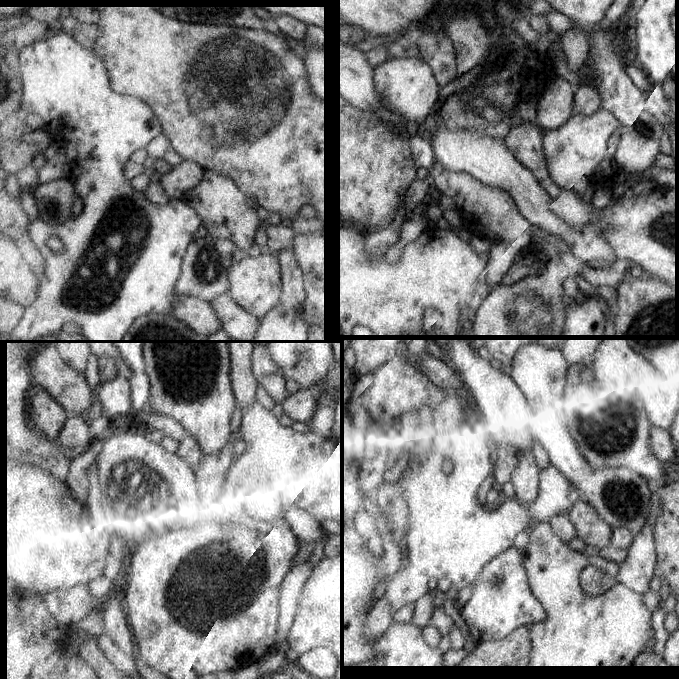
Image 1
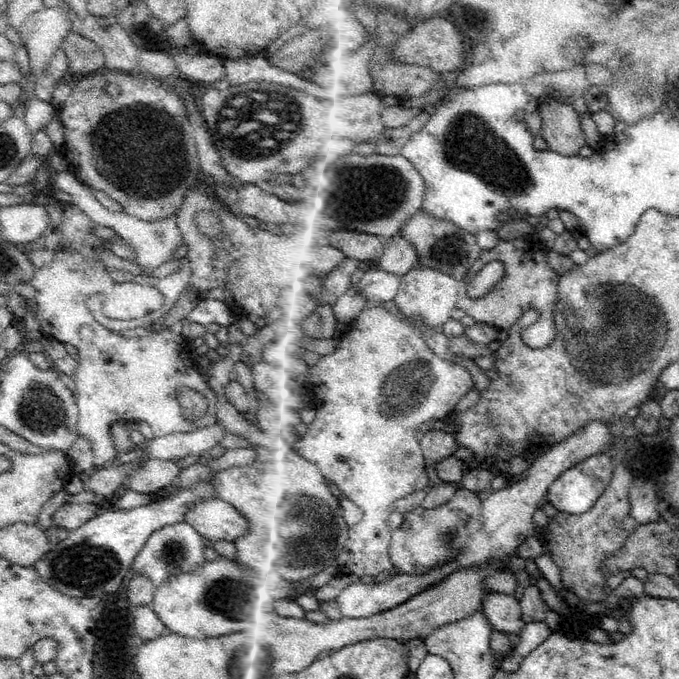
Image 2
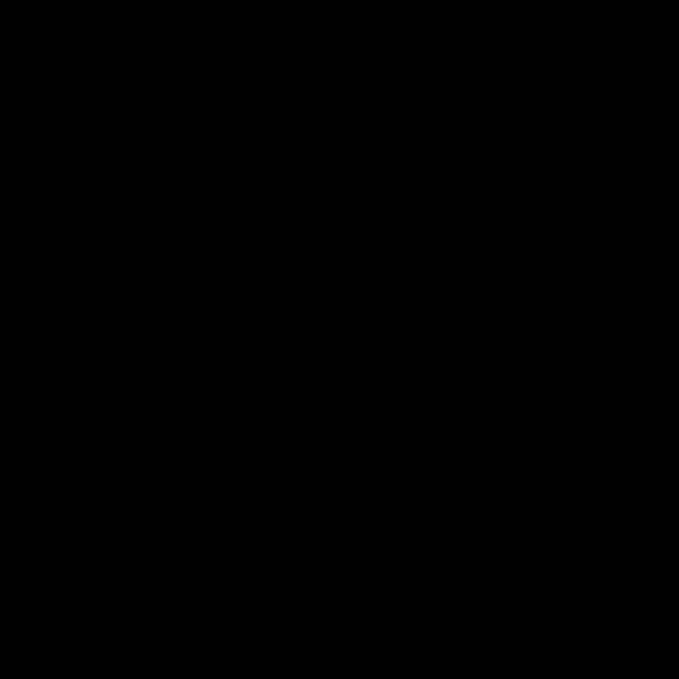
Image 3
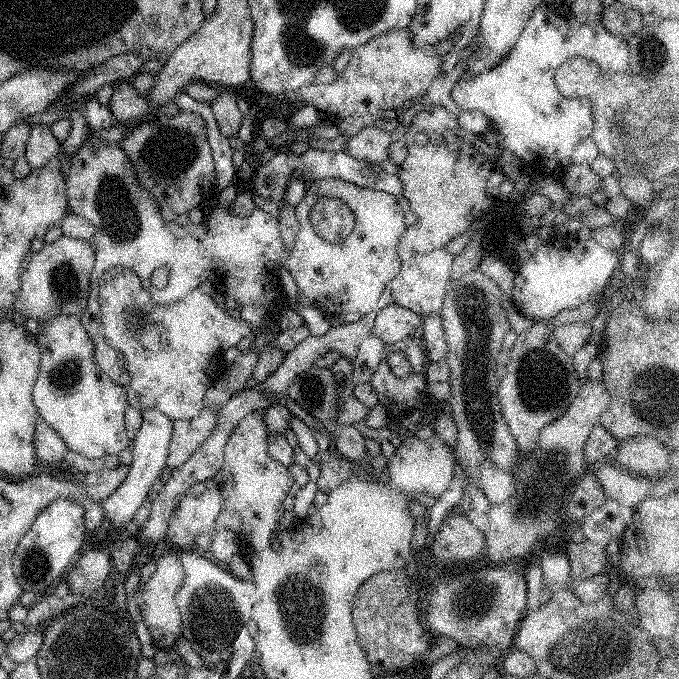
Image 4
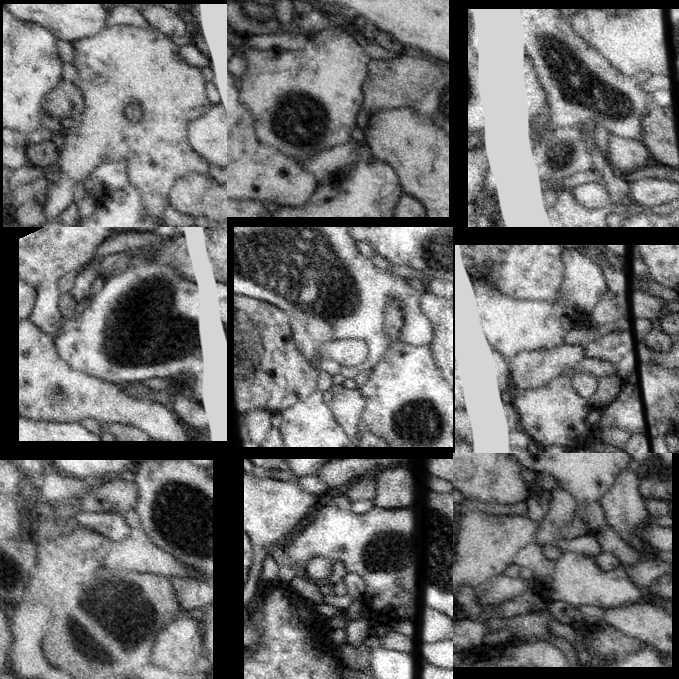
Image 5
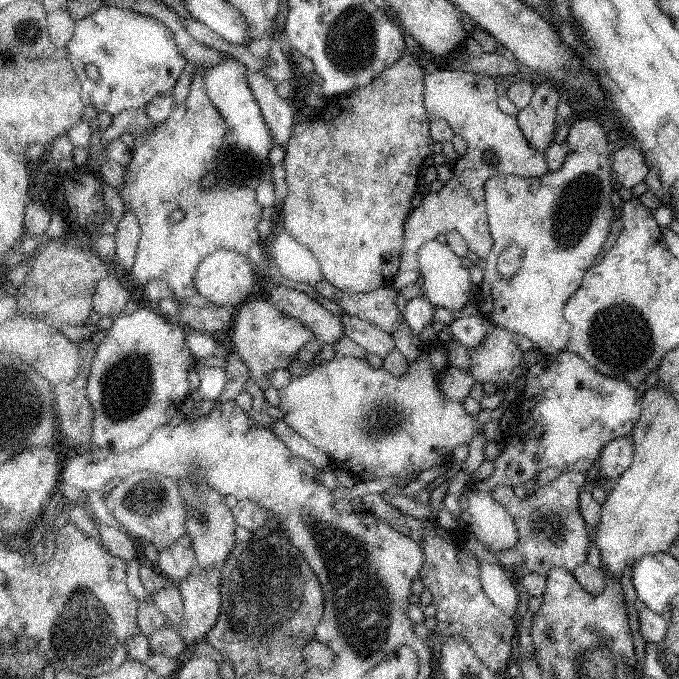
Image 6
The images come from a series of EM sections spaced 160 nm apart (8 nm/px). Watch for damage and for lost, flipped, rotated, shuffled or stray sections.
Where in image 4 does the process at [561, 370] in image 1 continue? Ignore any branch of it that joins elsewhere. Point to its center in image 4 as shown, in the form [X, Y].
[149, 446]

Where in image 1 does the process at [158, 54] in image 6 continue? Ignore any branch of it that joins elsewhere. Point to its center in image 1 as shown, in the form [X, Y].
[122, 259]

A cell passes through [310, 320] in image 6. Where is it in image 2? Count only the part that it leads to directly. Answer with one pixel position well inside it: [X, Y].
[397, 258]

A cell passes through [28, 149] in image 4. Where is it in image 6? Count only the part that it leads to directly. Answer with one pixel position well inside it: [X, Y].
[632, 168]

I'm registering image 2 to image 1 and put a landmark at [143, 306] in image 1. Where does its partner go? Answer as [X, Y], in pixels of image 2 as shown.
[431, 187]

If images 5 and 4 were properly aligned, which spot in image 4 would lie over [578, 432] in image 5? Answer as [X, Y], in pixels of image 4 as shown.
[402, 398]

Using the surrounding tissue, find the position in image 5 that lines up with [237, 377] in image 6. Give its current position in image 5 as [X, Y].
[550, 450]

